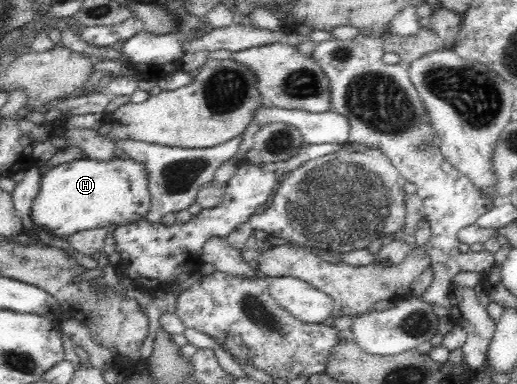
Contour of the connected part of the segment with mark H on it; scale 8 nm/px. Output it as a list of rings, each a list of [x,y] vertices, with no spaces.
[[[79,158],[59,164],[41,175],[39,193],[33,199],[28,223],[61,238],[78,231],[107,227],[111,223],[120,226],[145,220],[149,209],[149,173],[144,164],[133,158],[105,161]]]

